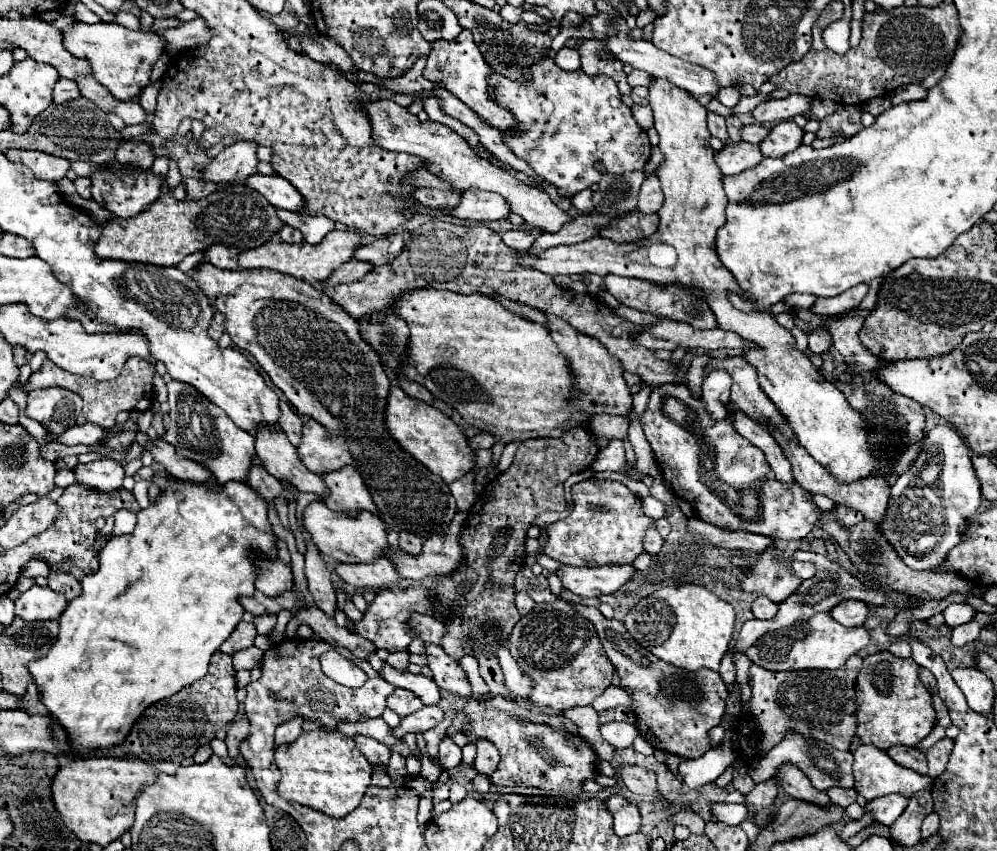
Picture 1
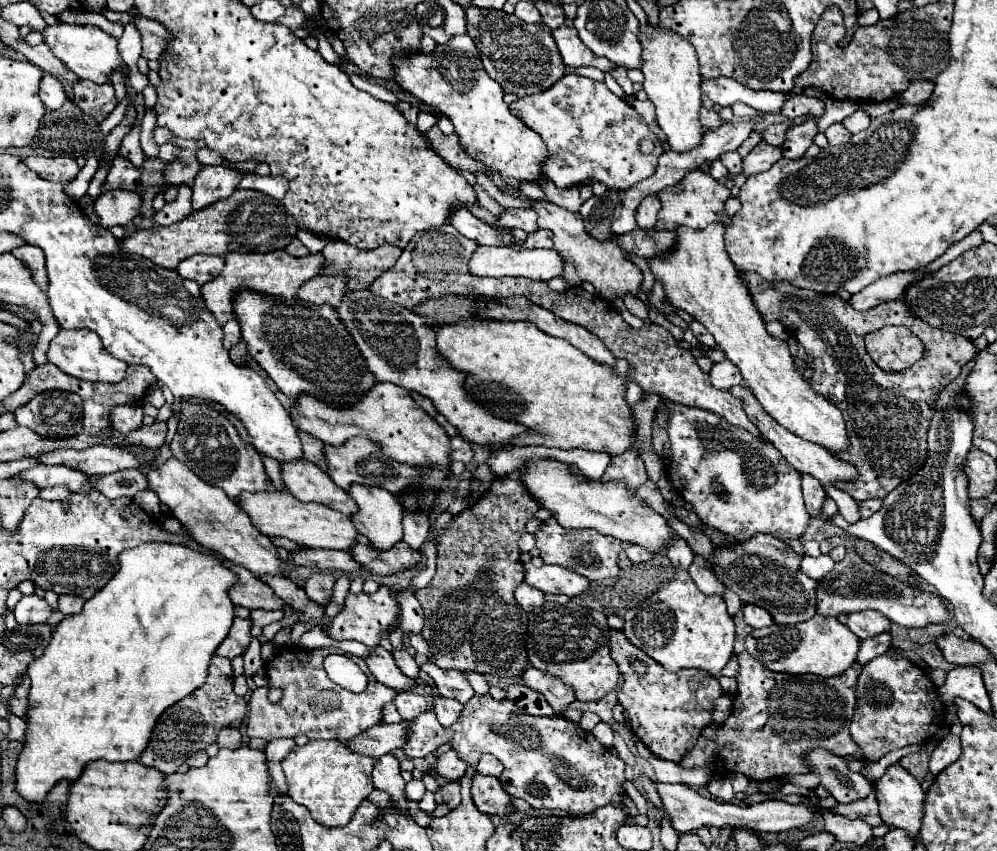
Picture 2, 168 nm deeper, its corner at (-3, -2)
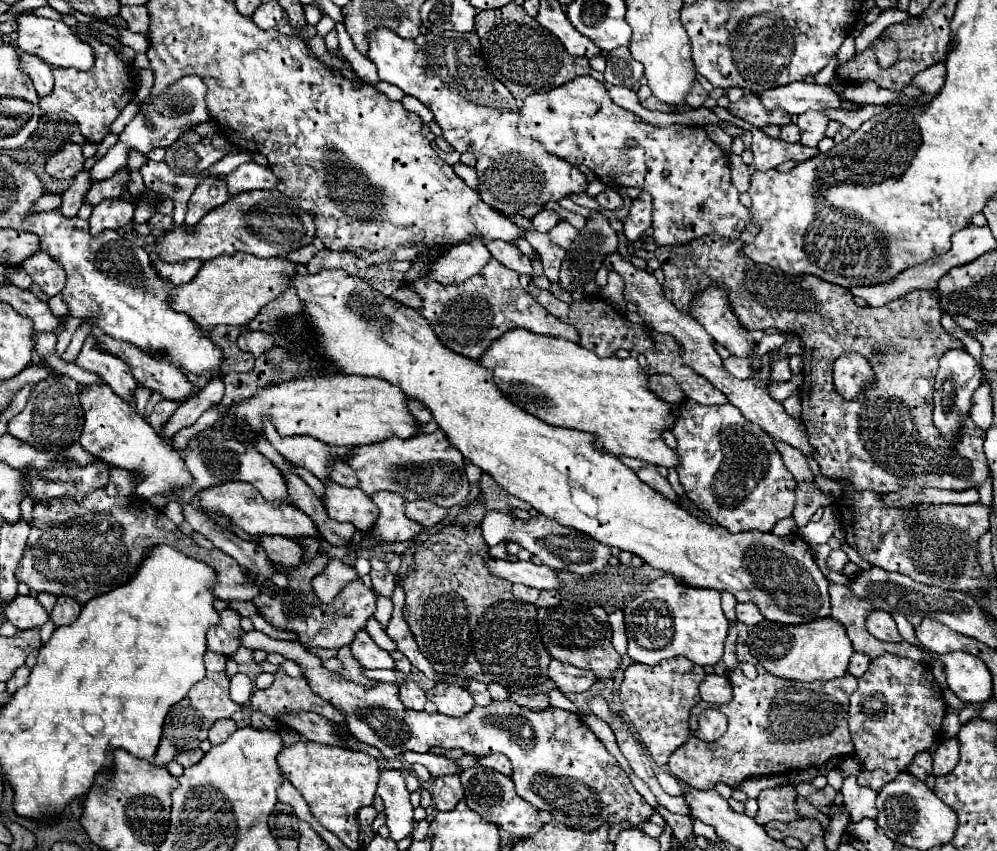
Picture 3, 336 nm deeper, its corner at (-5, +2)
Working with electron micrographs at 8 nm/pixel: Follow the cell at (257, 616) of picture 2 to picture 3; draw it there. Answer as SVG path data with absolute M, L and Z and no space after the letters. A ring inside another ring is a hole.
M230 601L230 609L236 609L242 617L254 617L256 613L256 605L252 605L252 601Z

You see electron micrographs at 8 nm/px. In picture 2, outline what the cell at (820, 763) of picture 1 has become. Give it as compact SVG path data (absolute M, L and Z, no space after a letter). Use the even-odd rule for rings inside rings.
M816 749L808 755L808 763L814 767L814 773L820 775L822 787L826 787L838 803L852 803L872 793L872 785L860 773L852 773L842 757Z

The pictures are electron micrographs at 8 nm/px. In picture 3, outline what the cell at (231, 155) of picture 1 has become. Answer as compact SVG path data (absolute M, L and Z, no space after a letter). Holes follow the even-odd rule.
M204 177L188 201L186 225L196 225L210 209L228 201L228 187L222 177Z

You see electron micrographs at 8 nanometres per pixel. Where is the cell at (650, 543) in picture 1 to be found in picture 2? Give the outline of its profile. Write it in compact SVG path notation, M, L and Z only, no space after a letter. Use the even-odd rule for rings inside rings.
M626 545L626 555L632 563L642 563L642 561L650 561L654 555L646 549L640 549L640 545Z

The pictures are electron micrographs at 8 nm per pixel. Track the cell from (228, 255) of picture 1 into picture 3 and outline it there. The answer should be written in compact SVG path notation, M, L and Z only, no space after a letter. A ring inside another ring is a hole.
M160 259L154 261L154 269L158 271L158 275L166 277L174 285L188 283L200 271L200 265L202 265L202 261L192 261L192 259L178 261L178 263L164 263Z

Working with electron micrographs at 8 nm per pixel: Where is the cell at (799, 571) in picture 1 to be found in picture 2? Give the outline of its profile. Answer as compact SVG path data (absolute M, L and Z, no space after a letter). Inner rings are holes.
M818 555L818 557L804 557L802 559L802 571L812 579L822 579L832 569L834 569L834 561L830 559L830 555Z

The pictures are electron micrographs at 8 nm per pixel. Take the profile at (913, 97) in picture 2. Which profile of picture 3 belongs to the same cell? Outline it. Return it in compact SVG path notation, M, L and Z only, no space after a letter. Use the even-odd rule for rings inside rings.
M938 63L938 65L932 65L932 67L924 69L924 71L920 71L912 79L912 85L922 89L922 93L936 95L942 89L944 79L946 79L946 67L944 67L944 63Z

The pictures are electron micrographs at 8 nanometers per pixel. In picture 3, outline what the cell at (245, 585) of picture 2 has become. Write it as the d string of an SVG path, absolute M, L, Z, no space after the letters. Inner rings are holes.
M104 489L92 491L84 501L76 503L70 497L52 501L52 505L34 505L32 531L16 569L16 579L32 591L48 591L52 595L68 595L78 603L112 591L134 575L140 559L152 545L170 545L188 557L204 561L218 573L214 595L224 601L252 601L260 593L260 585L246 579L246 571L220 549L204 549L182 533L160 509L148 501L128 497L108 497Z

